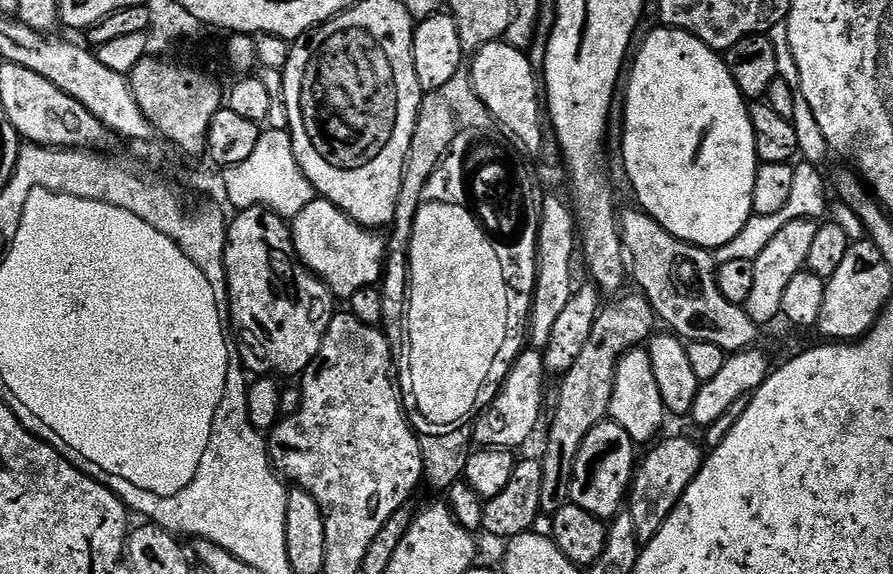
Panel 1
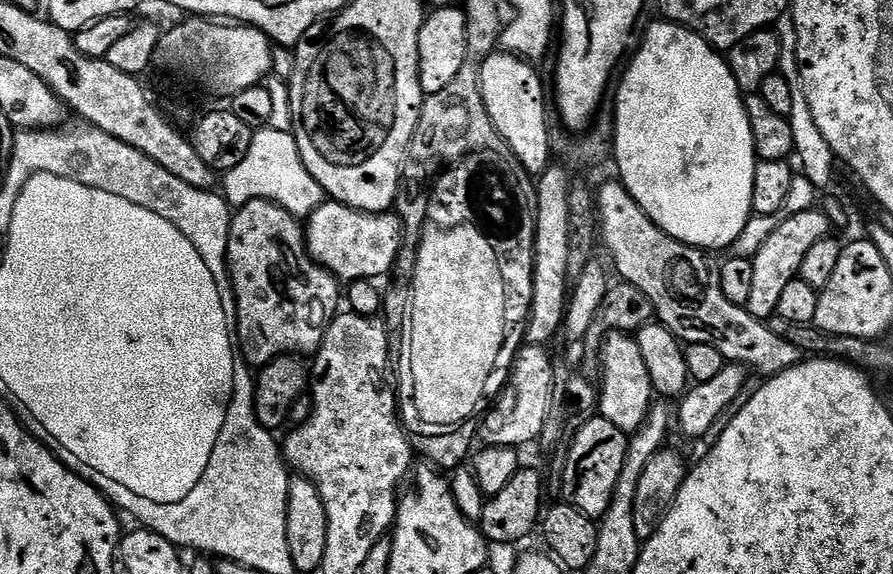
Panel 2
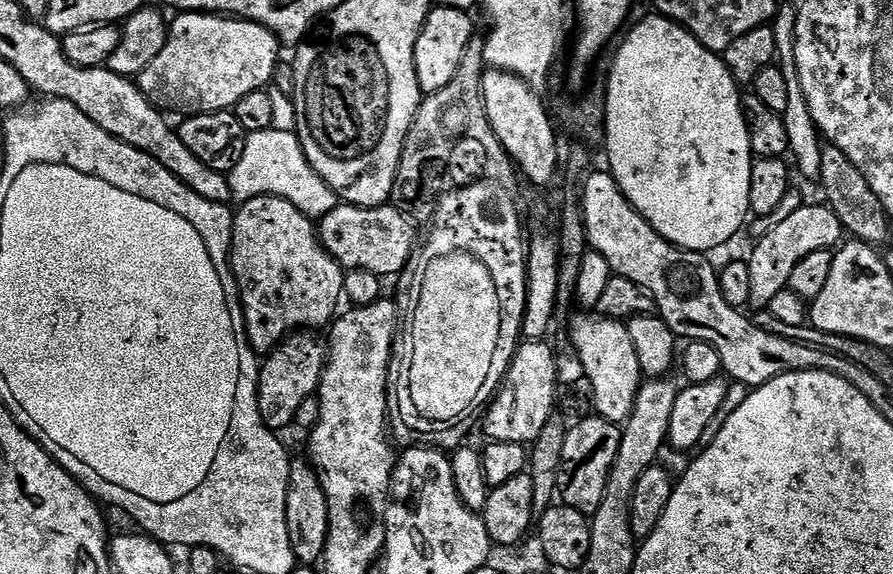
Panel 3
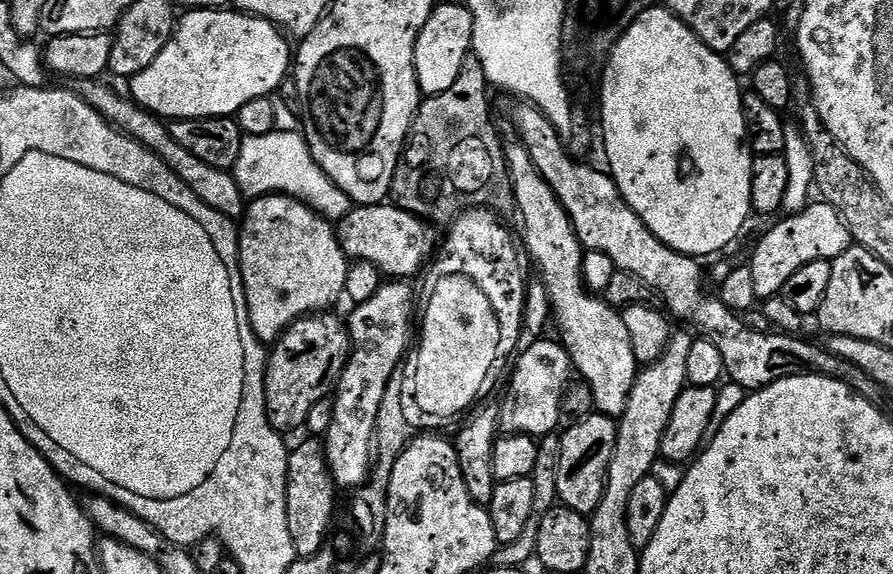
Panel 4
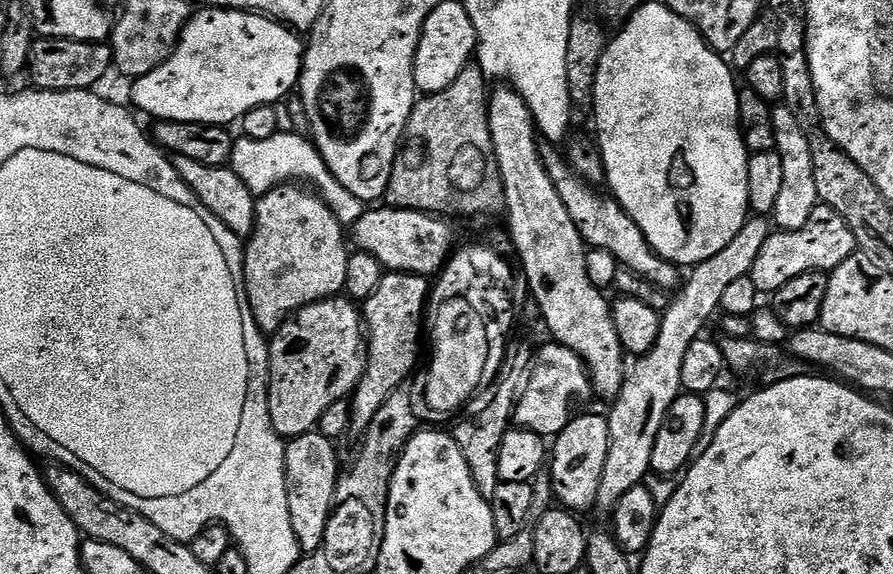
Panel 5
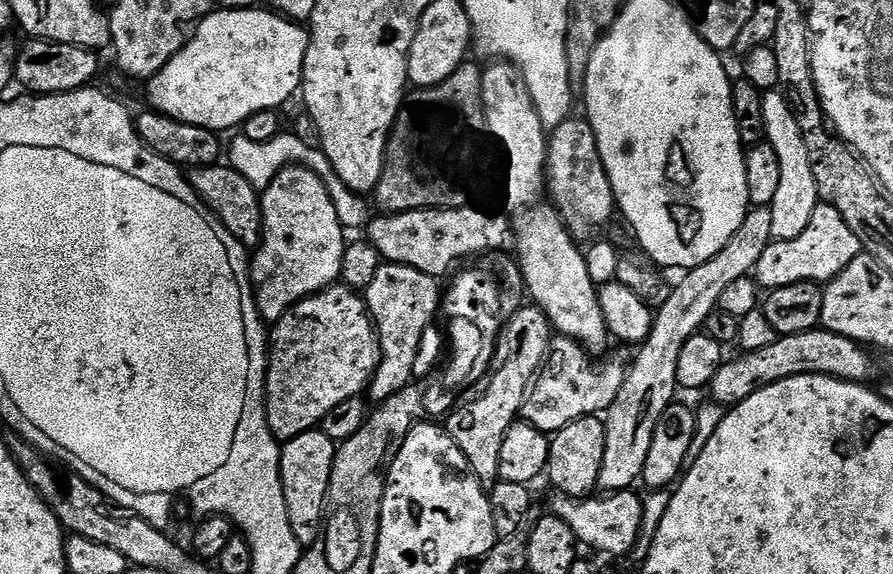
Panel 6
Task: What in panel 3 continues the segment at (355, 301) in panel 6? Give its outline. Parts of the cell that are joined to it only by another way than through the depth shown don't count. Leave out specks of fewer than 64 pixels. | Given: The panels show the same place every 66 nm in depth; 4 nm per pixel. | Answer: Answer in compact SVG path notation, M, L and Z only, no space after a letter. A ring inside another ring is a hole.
M293 334L281 342L271 352L267 353L266 359L260 365L260 385L258 386L258 410L262 414L262 422L273 430L288 428L297 423L297 416L305 402L311 396L317 395L320 380L324 376L324 365L326 363L326 344L315 340L312 334Z

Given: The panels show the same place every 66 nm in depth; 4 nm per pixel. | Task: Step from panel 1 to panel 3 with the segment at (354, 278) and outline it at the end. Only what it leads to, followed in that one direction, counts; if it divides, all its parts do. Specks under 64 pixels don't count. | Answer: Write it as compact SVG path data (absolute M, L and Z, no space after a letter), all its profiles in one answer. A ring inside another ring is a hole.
M337 203L336 208L319 221L318 235L324 249L345 270L369 271L381 278L399 277L400 272L413 259L416 232L413 221L394 206L359 208L357 204Z

